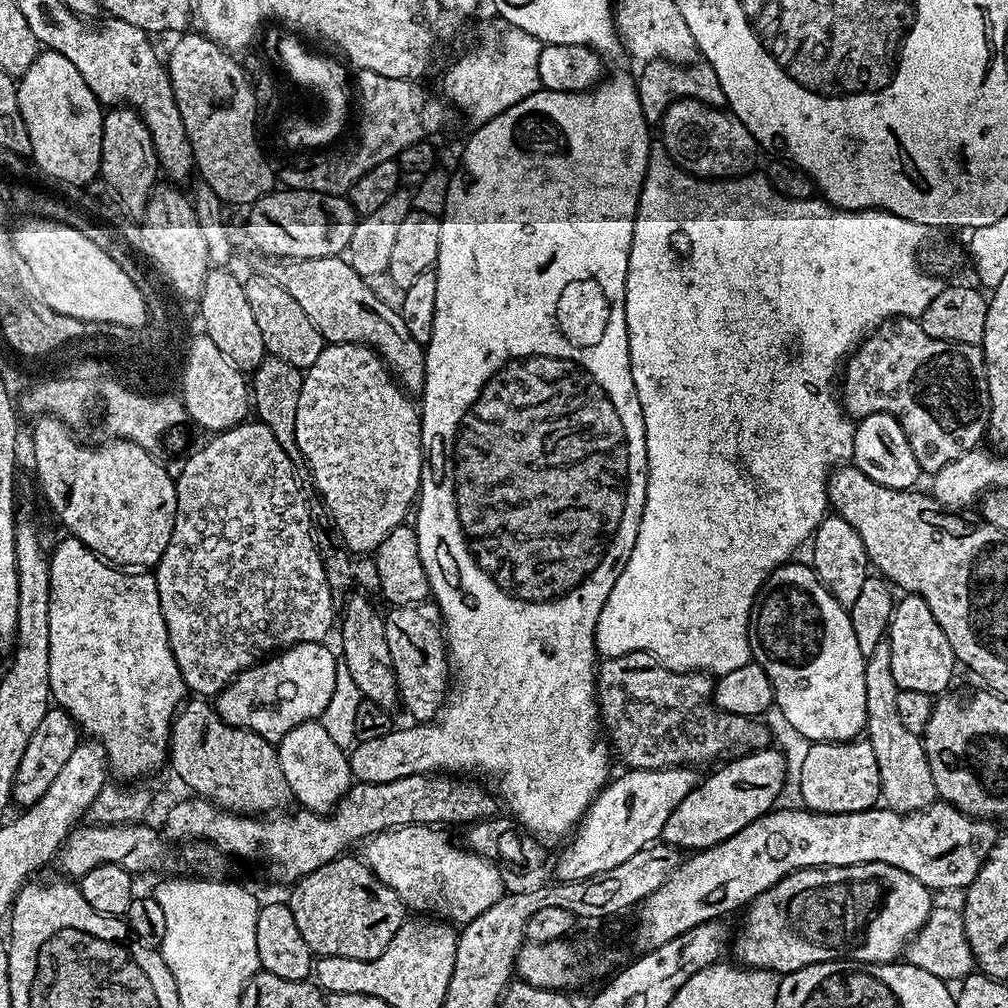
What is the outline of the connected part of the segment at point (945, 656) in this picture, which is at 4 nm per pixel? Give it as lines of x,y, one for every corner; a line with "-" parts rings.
904,594
895,601
886,642
890,646
890,670
894,670
894,682
900,690
918,690
934,698
949,691
948,683
958,661
954,650
950,650
950,642
946,642
942,626
934,622
934,614
930,614
930,606
921,596

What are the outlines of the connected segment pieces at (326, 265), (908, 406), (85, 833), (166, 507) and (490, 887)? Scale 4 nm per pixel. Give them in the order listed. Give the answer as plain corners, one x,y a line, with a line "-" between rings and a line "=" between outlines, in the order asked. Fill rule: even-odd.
344,256
314,258
313,260
290,260
283,265
278,279
286,294
302,306
306,318
322,334
328,344
364,344
379,352
389,372
409,393
416,394
424,387
426,362
425,345
410,338
406,322
399,311
388,304
371,288
365,277
358,275
=
910,316
885,320
847,357
842,368
842,403
844,411
853,418
883,412
890,414
908,436
910,450
914,450
914,458
918,458
921,473
935,474
942,466
973,451
979,445
976,443
985,439
992,403
984,373
983,347
930,338
930,334
922,330
919,319
=
148,822
135,824
92,824
77,826
64,839
58,853
58,864
65,877
79,878
86,875
94,866
117,864
133,874
148,872
151,868
160,868
168,856
169,845
159,831
156,832
-
73,876
73,877
72,877
=
41,416
35,421
32,428
32,460
36,463
36,480
40,483
40,488
44,491
44,496
48,499
48,504
52,507
52,512
60,516
60,520
69,528
71,535
75,539
81,540
84,545
97,556
103,558
113,566
123,566
128,570
152,570
160,563
162,554
170,542
170,534
174,530
174,518
176,517
176,481
173,473
168,473
162,465
156,461
157,457
148,452
142,446
138,446
129,440
109,439
107,442
100,442
97,448
91,448
91,443
81,442
73,432
60,420
55,420
53,416
=
427,824
389,828
367,841
368,849
362,856
372,873
386,882
413,913
435,914
463,926
490,910
505,895
504,876
495,859
480,856
467,846
459,848
444,832
447,831

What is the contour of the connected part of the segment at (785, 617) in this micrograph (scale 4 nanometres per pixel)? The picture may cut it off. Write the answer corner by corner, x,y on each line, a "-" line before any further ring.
789,562
781,564
764,581
764,585
760,588
760,594
756,597
756,603
753,607
751,617
748,622
748,646
750,656
755,663
760,664
767,672
767,677
772,682
774,695
774,704
784,715
784,720
797,732
800,736
805,736
808,742
843,742
846,740
857,739
867,729
868,714
866,712
866,678
864,677
864,661
865,656
862,650
858,650
858,638
854,638
854,626
852,625
852,617
849,609
843,608
836,599
830,594
830,590
826,590
826,586
822,586
822,582
816,577
816,572
807,563
796,564
797,562

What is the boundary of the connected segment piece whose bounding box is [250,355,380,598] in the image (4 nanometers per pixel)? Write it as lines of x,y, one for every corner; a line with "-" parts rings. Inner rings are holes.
265,355
264,361
254,369
250,376
250,400
257,412
259,423
265,424
278,438
278,446
286,450
286,458
290,458
292,469
296,472
298,490
302,498
308,504
308,513
312,523
312,537
316,543
318,554
324,563
326,570
326,582
330,586
333,597
344,598
353,590
368,590
364,588
379,589
378,566
371,555
351,552
342,538
342,534
336,529
328,507
316,489
316,483
312,477
310,466
306,462
306,454
298,450
298,438
296,437
296,419
298,418
298,394
302,390
304,372
299,368
290,366
290,362
282,362
282,358

